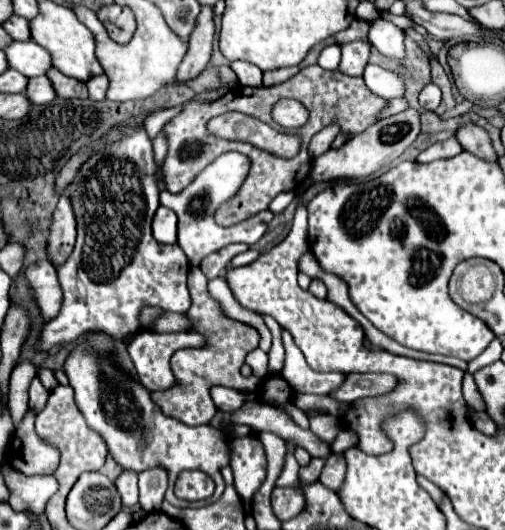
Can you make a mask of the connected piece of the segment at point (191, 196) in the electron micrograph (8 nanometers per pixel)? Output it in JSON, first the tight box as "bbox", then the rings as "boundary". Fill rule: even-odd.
{"bbox":[160,153,272,265],"boundary":[[[224,153],[220,155],[212,165],[208,165],[190,185],[188,189],[184,189],[182,193],[174,195],[170,191],[162,191],[160,193],[160,205],[172,209],[178,215],[178,245],[184,249],[184,253],[190,259],[190,265],[200,265],[200,261],[222,249],[224,245],[230,243],[246,243],[246,245],[254,245],[268,229],[268,223],[272,221],[272,211],[260,211],[244,221],[240,221],[238,225],[232,227],[220,227],[214,221],[214,211],[216,207],[220,207],[220,203],[224,203],[226,199],[232,197],[232,193],[236,193],[242,185],[242,181],[248,175],[248,157],[240,155],[240,153]]]}

